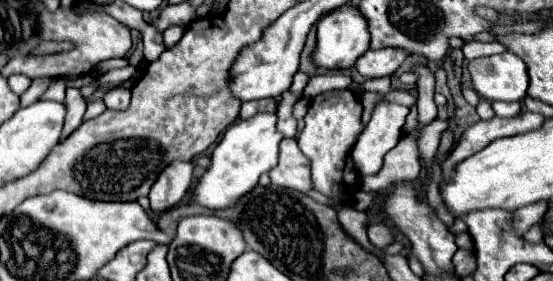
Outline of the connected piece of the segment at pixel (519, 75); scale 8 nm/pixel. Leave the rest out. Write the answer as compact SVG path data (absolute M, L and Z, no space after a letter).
M512 52L470 60L468 72L472 76L474 90L490 102L516 102L526 96L528 70L526 64Z

